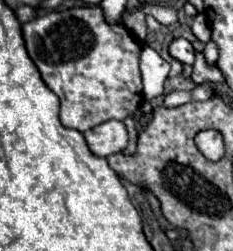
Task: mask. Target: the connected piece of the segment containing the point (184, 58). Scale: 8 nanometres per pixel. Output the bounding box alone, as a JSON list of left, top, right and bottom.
[169,37,195,65]

